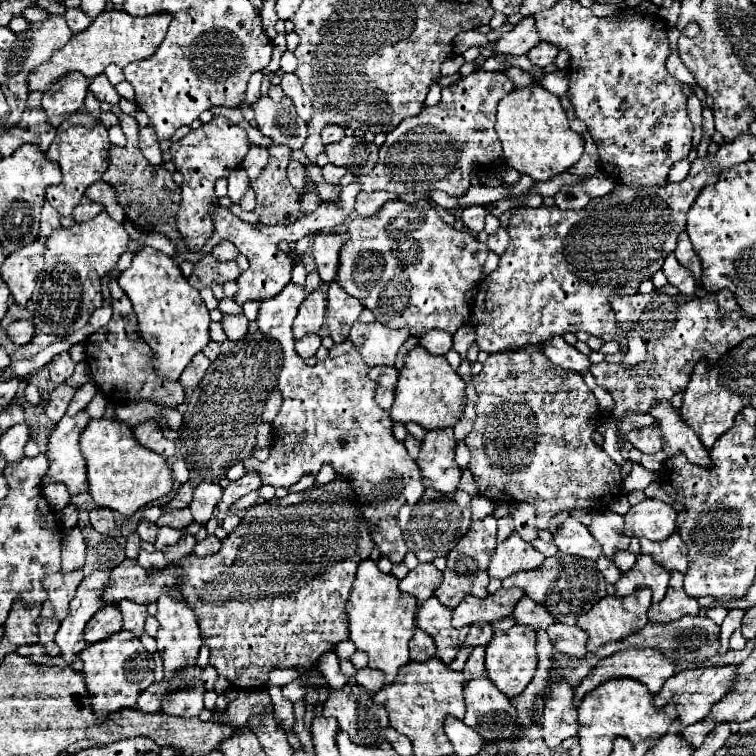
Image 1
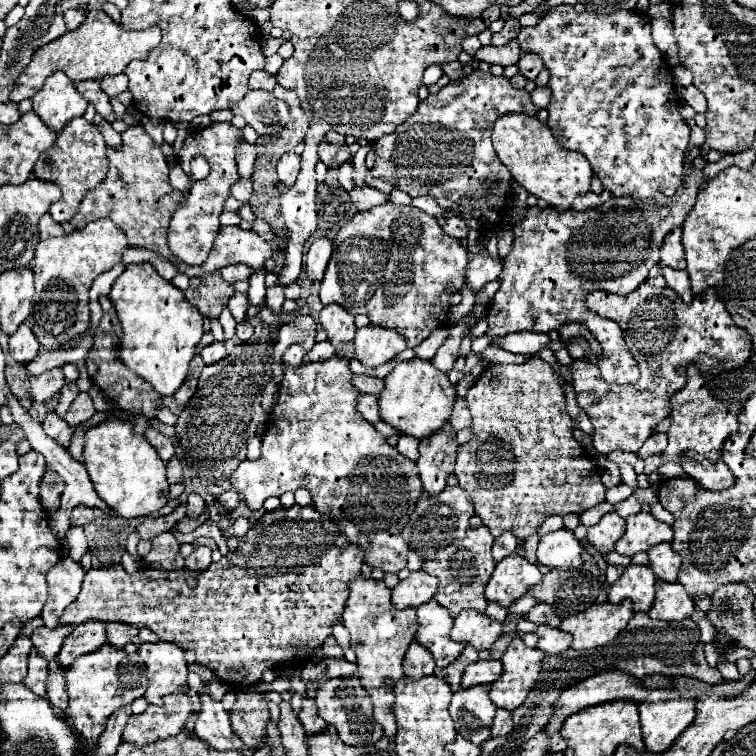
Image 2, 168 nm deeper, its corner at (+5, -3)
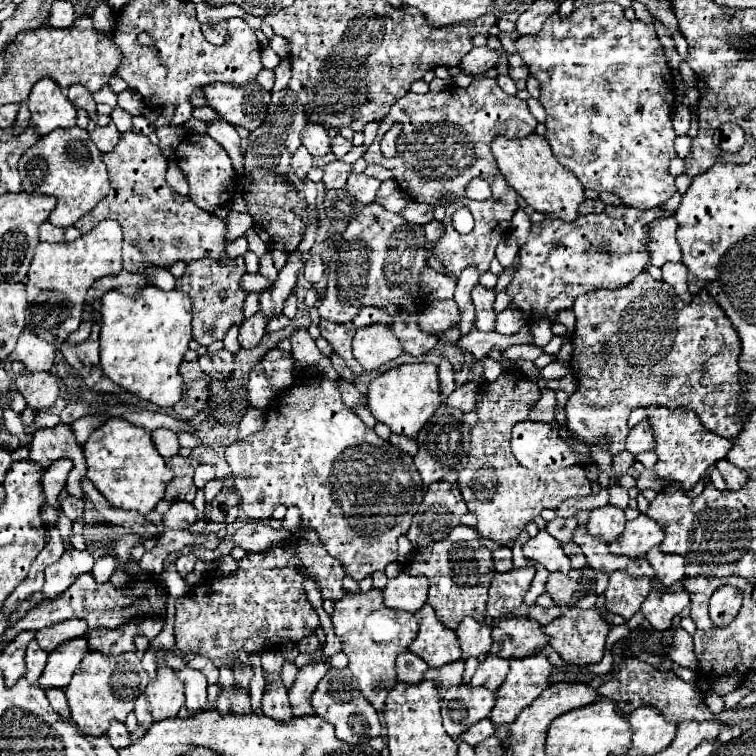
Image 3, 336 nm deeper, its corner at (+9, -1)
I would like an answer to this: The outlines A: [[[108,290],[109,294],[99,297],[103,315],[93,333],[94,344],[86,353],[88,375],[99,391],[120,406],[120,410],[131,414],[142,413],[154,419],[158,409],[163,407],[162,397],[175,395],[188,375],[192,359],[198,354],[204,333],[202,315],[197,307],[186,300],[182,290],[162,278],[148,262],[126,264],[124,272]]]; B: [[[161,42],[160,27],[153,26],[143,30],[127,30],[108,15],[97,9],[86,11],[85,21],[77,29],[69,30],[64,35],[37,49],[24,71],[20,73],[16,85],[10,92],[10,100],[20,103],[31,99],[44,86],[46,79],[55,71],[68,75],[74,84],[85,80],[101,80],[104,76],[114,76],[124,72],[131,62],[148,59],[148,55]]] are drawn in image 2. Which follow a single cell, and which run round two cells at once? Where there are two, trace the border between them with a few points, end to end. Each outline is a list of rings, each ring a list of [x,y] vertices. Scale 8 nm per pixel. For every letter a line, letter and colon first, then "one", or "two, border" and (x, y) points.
A: two, border (109, 294), (108, 298), (115, 309), (122, 331), (118, 343), (118, 358), (163, 395)
B: one

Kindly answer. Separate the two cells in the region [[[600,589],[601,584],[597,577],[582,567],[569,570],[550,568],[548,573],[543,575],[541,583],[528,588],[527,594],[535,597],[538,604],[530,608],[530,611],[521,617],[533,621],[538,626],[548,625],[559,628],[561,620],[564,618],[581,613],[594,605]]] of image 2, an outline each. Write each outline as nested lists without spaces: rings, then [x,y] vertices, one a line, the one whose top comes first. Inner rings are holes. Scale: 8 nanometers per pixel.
[[[554,567],[543,575],[541,583],[530,586],[527,594],[553,607],[564,620],[594,605],[600,589],[597,577],[582,567],[569,570]]]
[[[538,602],[537,605],[530,608],[530,611],[527,611],[527,613],[521,617],[525,620],[533,621],[533,623],[538,626],[548,625],[559,628],[559,625],[561,625],[561,617],[556,614],[553,607],[542,602]]]

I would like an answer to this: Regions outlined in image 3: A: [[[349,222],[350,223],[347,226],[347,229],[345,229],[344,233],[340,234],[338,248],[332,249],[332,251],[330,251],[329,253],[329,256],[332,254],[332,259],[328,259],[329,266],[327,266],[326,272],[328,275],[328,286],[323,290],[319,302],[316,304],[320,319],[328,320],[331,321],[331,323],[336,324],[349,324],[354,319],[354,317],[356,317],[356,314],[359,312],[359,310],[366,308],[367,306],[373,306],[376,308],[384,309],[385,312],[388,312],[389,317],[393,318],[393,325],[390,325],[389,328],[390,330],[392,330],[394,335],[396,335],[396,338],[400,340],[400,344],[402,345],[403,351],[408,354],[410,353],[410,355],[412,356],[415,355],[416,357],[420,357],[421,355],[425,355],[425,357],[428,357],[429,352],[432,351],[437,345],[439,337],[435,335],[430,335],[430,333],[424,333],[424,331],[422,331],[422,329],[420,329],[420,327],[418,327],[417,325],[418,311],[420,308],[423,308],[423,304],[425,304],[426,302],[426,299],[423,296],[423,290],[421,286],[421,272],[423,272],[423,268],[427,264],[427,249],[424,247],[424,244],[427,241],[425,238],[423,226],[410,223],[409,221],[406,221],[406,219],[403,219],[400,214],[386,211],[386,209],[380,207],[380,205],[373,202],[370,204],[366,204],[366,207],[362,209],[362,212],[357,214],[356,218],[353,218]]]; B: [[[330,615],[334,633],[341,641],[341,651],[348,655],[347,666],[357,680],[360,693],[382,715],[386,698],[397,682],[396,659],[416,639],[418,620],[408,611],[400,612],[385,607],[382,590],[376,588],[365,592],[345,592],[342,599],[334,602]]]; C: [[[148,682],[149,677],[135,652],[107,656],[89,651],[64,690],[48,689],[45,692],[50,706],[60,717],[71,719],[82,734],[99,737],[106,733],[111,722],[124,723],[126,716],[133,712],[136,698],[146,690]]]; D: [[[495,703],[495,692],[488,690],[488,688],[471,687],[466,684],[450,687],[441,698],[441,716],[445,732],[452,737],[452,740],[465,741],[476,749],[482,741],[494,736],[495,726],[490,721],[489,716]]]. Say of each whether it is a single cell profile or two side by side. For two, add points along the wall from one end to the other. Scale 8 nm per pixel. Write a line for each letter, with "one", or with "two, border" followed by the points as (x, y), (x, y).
A: one
B: one
C: two, border (63, 690), (67, 704), (71, 718)
D: two, border (488, 718), (484, 717), (478, 720), (458, 738)

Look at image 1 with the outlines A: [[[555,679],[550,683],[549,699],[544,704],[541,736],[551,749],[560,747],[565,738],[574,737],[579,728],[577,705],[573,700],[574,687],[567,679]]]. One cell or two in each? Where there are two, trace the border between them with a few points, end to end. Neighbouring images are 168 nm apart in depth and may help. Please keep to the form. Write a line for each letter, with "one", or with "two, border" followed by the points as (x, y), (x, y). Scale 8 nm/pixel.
A: one

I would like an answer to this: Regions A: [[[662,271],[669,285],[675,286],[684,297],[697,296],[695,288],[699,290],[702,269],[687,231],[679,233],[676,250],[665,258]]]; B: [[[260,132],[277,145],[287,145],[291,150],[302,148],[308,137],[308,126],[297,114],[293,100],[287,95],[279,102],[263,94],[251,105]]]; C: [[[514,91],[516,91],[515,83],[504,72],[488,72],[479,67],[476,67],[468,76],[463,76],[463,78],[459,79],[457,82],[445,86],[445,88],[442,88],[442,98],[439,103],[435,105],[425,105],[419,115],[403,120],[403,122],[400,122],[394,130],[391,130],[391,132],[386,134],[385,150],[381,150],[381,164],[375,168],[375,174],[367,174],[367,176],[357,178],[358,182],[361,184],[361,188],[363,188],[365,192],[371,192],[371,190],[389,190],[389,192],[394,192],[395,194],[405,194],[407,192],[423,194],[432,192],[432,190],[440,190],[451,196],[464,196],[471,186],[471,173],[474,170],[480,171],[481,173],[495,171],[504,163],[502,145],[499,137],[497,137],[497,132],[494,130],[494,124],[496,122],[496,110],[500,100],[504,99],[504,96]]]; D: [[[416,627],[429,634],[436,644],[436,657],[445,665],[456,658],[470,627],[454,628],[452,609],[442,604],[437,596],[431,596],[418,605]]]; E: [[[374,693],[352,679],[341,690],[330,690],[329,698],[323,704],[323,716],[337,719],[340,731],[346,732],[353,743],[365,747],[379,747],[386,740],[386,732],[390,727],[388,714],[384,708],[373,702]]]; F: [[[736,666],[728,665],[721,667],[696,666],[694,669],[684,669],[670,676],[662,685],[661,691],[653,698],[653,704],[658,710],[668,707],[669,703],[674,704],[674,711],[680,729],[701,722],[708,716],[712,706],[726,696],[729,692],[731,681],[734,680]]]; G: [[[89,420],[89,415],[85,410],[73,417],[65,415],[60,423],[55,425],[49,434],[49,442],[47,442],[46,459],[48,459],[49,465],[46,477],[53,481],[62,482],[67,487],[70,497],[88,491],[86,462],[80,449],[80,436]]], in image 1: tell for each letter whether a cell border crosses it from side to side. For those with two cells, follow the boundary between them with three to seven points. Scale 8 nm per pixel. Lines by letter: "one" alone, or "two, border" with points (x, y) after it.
A: two, border (674, 253), (674, 257), (698, 282)
B: one
C: one
D: one
E: one
F: one
G: one

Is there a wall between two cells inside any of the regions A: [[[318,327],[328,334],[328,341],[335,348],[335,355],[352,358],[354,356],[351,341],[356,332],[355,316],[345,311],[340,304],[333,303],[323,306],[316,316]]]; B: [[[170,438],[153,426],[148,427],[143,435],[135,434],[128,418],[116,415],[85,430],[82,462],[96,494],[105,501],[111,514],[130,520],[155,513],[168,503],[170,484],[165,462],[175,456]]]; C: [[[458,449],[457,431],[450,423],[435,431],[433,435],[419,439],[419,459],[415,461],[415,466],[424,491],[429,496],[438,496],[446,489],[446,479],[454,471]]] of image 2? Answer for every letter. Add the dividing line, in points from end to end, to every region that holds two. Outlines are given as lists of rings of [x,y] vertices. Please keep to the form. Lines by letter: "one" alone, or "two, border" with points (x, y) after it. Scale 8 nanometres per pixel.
A: one
B: two, border (143, 435), (154, 449), (164, 462)
C: one

